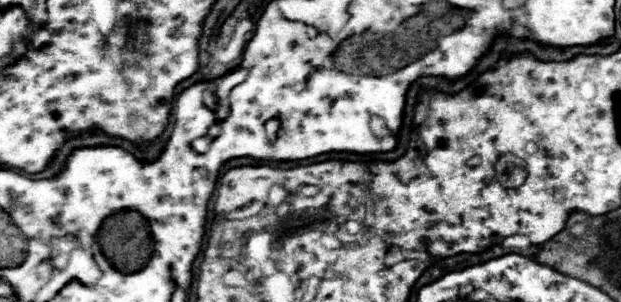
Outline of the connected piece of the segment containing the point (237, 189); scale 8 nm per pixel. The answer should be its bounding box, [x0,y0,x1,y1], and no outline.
[216,166,276,212]

